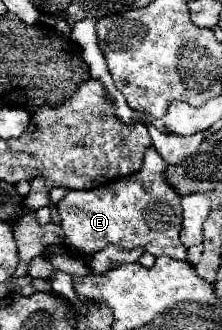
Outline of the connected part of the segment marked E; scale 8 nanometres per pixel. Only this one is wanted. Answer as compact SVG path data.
M153 145L145 151L145 161L139 173L131 177L117 179L115 183L103 185L99 189L89 189L89 191L69 191L65 199L57 205L61 213L61 227L64 232L64 245L68 249L83 254L93 254L102 250L109 244L119 244L125 249L135 249L135 247L145 247L153 257L167 255L173 259L187 259L187 247L179 241L179 231L181 231L181 219L183 219L183 209L181 209L181 197L165 183L165 169L167 163L165 159L153 149Z

